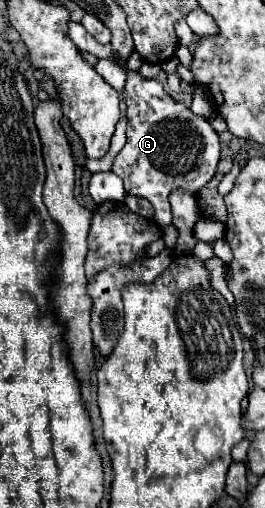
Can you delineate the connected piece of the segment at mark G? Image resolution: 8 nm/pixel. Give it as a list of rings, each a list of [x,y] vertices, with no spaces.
[[[69,23],[69,37],[79,51],[93,53],[97,59],[109,59],[125,69],[127,81],[123,93],[127,117],[127,143],[115,155],[111,171],[123,179],[127,195],[143,197],[155,207],[155,221],[159,225],[171,225],[169,193],[175,189],[183,189],[187,193],[197,195],[203,185],[207,185],[207,181],[211,181],[211,177],[215,175],[221,153],[217,133],[213,131],[207,119],[197,119],[189,107],[185,107],[181,101],[175,101],[159,81],[145,79],[139,71],[127,69],[127,65],[115,57],[111,43],[97,43],[83,29],[81,23]]]

